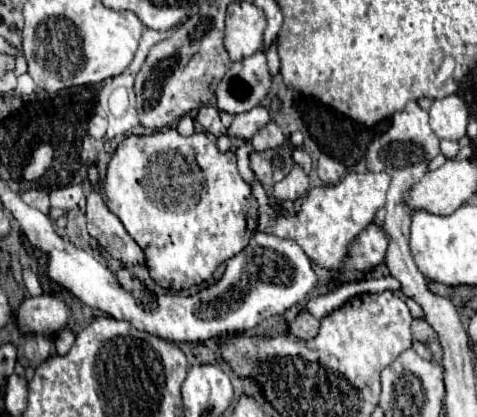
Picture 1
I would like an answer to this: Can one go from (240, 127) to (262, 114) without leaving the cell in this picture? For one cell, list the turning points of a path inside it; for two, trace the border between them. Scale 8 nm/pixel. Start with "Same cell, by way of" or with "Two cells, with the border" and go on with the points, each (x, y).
Same cell, by way of (249, 118)

